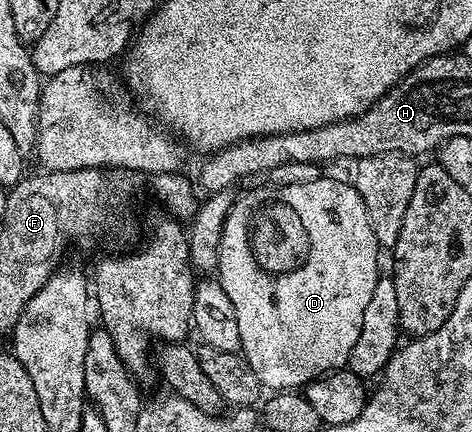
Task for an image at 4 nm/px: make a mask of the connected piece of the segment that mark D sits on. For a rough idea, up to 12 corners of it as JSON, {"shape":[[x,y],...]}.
{"shape":[[352,183],[236,197],[215,279],[266,389],[348,365],[379,279]]}

